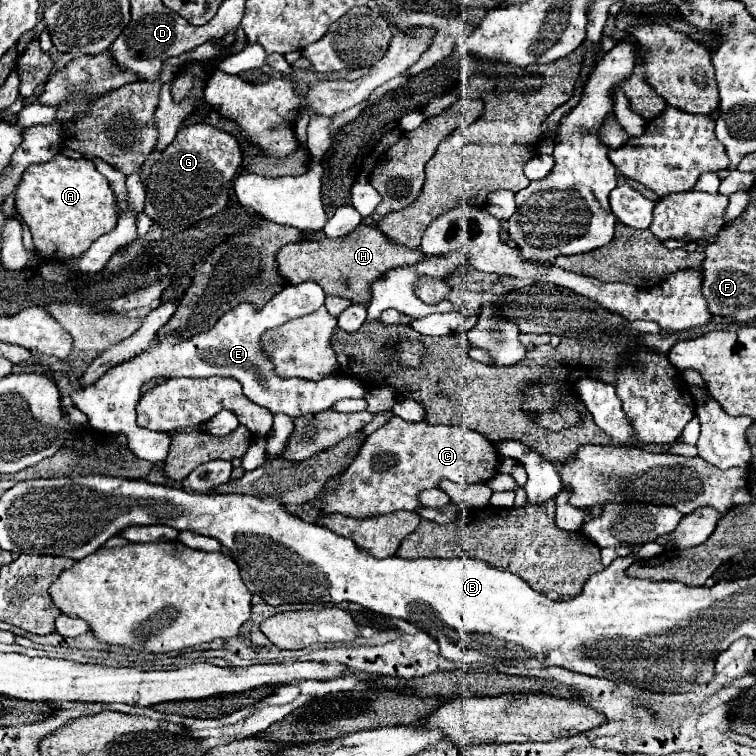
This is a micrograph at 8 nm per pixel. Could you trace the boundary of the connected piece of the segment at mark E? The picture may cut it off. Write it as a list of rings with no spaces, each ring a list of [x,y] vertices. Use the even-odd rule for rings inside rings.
[[[304,282],[298,285],[288,285],[280,294],[276,294],[262,310],[256,310],[252,304],[238,304],[228,310],[210,330],[200,332],[192,338],[182,338],[178,332],[172,332],[164,338],[156,338],[144,352],[130,358],[124,364],[112,366],[100,380],[92,386],[72,392],[72,402],[78,410],[88,416],[92,428],[106,434],[126,434],[130,450],[144,460],[164,462],[168,456],[168,448],[172,442],[172,434],[168,432],[144,430],[136,424],[134,406],[142,394],[142,386],[154,378],[208,378],[208,376],[230,376],[236,378],[244,394],[268,408],[272,414],[284,412],[292,418],[328,410],[336,400],[342,398],[364,398],[366,386],[348,376],[334,376],[318,382],[308,382],[302,378],[276,378],[272,372],[272,364],[260,350],[262,332],[276,328],[292,318],[306,316],[324,306],[326,294],[315,282]]]

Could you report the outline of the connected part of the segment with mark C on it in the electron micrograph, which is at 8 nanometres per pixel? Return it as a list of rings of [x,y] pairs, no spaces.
[[[394,416],[360,448],[354,462],[344,470],[338,488],[324,492],[316,504],[324,514],[344,514],[352,518],[370,518],[396,510],[422,508],[418,496],[424,490],[438,488],[442,480],[452,482],[488,482],[496,476],[500,454],[482,434],[460,426],[432,426],[428,422],[406,422]]]

